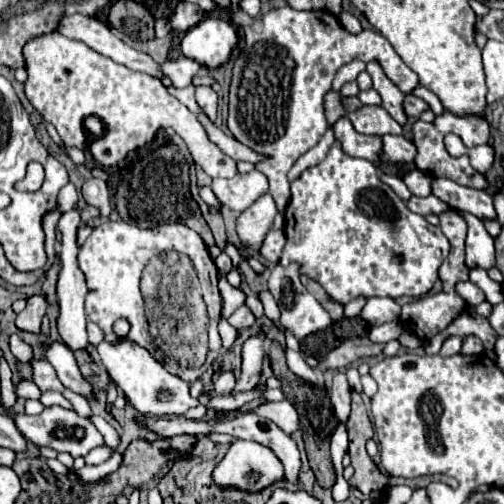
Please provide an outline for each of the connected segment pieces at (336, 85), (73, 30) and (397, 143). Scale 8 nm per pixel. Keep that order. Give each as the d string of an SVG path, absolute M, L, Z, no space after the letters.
M351 61L351 63L343 65L343 67L337 71L335 79L333 79L333 89L341 89L347 81L355 81L361 71L365 71L365 63L363 63L363 61Z
M85 15L63 17L57 25L57 31L69 39L83 41L87 47L95 49L97 53L111 57L115 63L121 63L133 71L141 71L151 77L163 79L163 71L159 63L155 63L147 53L141 53L129 47L127 43L123 43L119 37L111 33L111 29L105 23L93 17L85 17Z
M383 135L383 159L391 163L413 163L415 159L415 143L405 139L403 135Z

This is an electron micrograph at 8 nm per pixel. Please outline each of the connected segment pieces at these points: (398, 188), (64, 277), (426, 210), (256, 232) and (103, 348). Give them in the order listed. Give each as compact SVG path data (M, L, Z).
M381 173L381 181L385 183L385 185L389 185L403 201L407 201L409 197L411 197L411 191L407 189L407 185L403 183L403 179L401 177L395 177L395 175L387 175L387 173Z
M67 211L61 215L59 223L57 223L57 229L61 231L61 271L59 271L59 281L57 281L57 295L59 295L59 321L57 321L57 327L59 327L59 333L63 337L63 341L67 343L69 349L85 349L89 345L87 341L87 331L85 331L85 309L83 309L83 301L85 301L85 295L87 295L87 287L85 287L85 281L83 281L83 273L77 265L77 229L79 229L79 223L81 223L81 215L79 211Z
M429 195L429 197L417 197L417 199L411 197L411 199L407 201L407 205L409 205L409 209L411 209L413 213L419 213L419 215L431 215L431 213L441 215L441 213L453 209L453 207L449 207L445 201L437 199L435 195Z
M263 195L261 199L257 199L237 219L237 235L241 243L251 247L253 251L259 251L259 245L263 245L263 237L273 227L275 215L277 215L277 207L271 195Z
M101 341L97 345L97 351L101 355L101 361L111 375L111 379L117 383L119 389L123 389L125 397L129 403L139 409L141 413L151 413L151 415L183 415L191 407L197 407L199 401L191 397L189 393L189 383L183 379L171 375L165 371L165 367L155 361L147 349L131 343L131 341L121 341L117 345L109 345L107 341Z

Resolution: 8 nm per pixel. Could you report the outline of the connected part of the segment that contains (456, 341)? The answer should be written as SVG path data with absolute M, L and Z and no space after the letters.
M451 337L451 339L447 339L445 343L443 343L443 347L441 347L441 355L455 355L455 353L459 353L459 349L461 349L461 345L463 345L463 337Z

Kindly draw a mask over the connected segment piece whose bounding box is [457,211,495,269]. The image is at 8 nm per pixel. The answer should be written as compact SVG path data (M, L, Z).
M457 211L465 221L467 221L467 241L465 241L465 251L467 251L467 265L481 267L481 269L491 269L495 265L495 247L493 247L493 237L487 233L485 225L481 219L477 219L471 213L461 213Z

